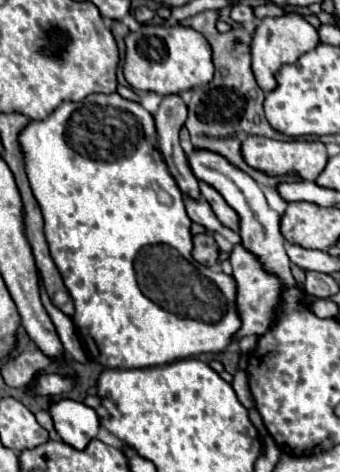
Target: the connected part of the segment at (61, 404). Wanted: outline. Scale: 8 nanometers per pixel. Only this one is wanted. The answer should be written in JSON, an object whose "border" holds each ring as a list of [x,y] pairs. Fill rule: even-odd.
{"border":[[[69,398],[51,402],[49,414],[61,440],[77,450],[83,450],[97,436],[99,418],[95,410],[85,406],[83,402],[75,402]]]}

